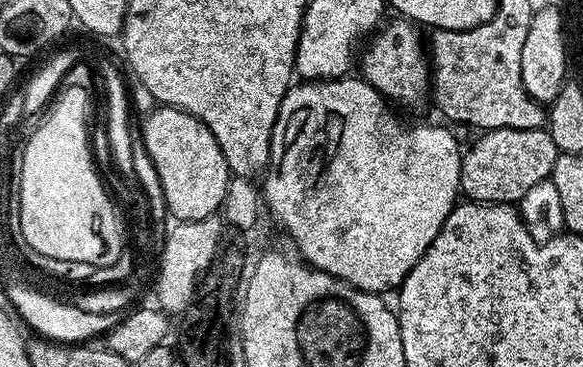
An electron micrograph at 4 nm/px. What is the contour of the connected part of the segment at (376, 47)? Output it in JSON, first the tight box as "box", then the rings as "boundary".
{"box":[362,17,430,103],"boundary":[[[396,17],[393,23],[387,23],[371,36],[367,44],[369,47],[363,48],[362,77],[389,101],[397,99],[400,103],[416,103],[430,91],[430,60],[426,54],[425,40],[420,40],[421,28],[403,17]]]}

